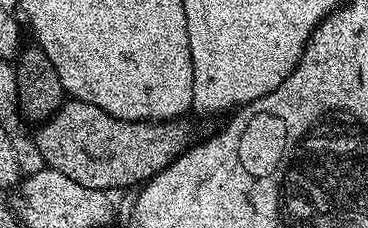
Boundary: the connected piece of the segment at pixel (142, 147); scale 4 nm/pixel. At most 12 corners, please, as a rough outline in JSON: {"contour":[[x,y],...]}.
{"contour":[[69,98],[35,130],[51,170],[139,188],[190,146],[184,121]]}

